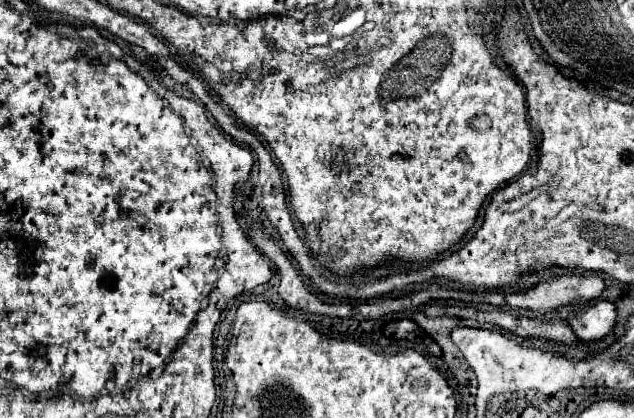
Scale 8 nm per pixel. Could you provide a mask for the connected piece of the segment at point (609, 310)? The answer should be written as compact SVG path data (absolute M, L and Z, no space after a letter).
M597 300L593 306L587 306L583 314L571 318L571 328L583 342L603 340L607 334L613 332L615 324L617 324L617 308L613 302L605 300Z

